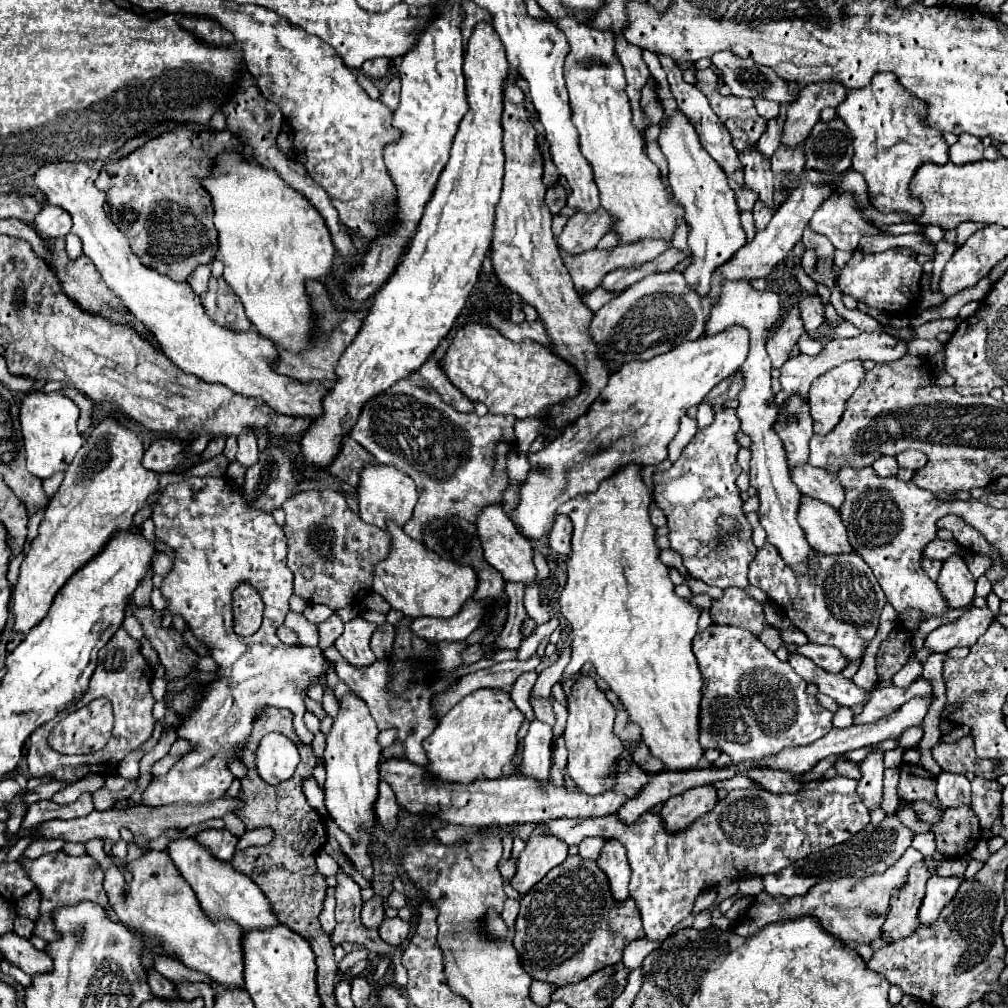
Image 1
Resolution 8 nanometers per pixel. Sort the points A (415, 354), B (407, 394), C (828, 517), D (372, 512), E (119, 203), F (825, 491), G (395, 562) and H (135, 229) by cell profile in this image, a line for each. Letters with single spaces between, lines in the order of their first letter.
A
B
C
D
E H
F
G

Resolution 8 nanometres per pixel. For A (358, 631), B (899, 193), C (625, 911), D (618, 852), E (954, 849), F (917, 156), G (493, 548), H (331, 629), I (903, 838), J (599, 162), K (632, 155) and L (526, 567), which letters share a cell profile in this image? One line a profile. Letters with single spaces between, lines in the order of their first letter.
A
B F
C
D
E
G L
H
I
J K

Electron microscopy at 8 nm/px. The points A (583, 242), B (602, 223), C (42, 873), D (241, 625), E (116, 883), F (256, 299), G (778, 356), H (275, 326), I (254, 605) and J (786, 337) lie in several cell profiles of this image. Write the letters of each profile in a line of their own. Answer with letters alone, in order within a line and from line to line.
A B
C
D I
E
F H
G J

